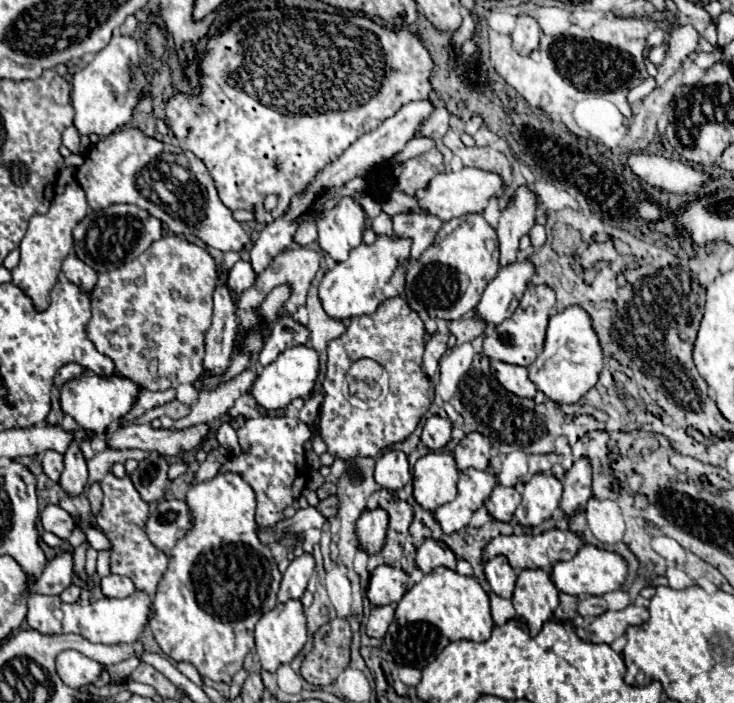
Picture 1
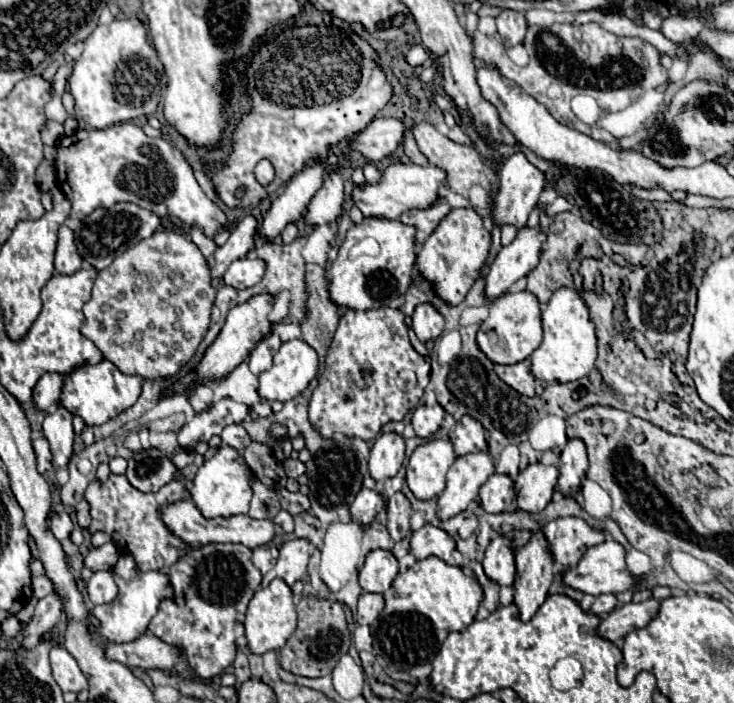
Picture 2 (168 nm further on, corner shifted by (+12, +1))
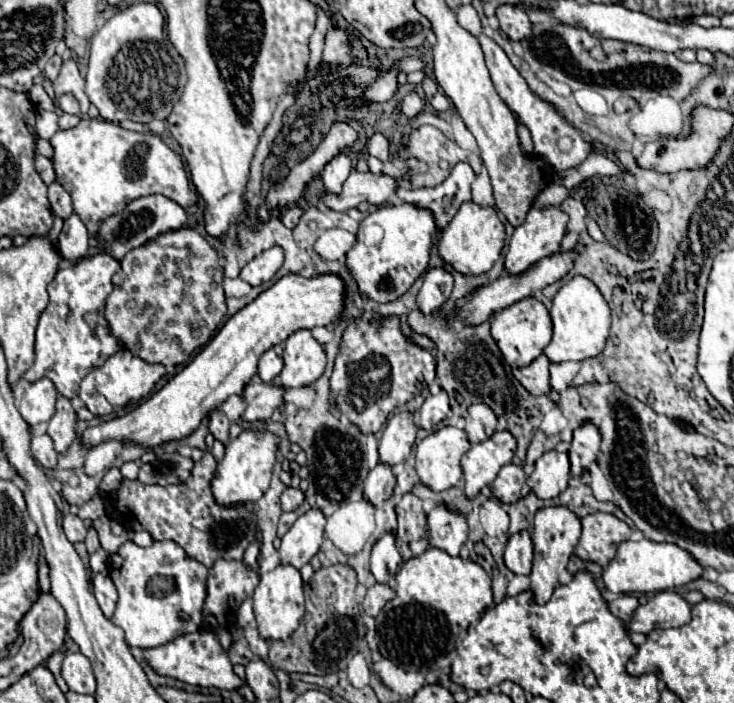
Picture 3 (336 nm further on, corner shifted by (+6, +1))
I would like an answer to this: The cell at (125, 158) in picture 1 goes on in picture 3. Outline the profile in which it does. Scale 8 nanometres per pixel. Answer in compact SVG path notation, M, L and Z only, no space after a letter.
M82 119L74 129L66 129L66 131L60 129L50 139L50 145L54 149L54 155L50 161L56 171L56 181L70 193L74 211L86 223L90 239L95 239L102 221L108 219L110 215L116 215L118 211L122 211L130 201L134 201L138 197L160 193L172 201L178 201L182 207L188 207L190 203L196 201L196 195L190 191L182 159L158 135L126 131L110 121Z

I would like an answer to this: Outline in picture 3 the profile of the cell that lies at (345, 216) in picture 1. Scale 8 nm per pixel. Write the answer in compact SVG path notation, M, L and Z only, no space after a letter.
M340 151L334 159L330 159L322 171L322 179L324 179L324 187L328 193L338 193L342 191L342 183L348 179L352 171L352 163L350 157Z

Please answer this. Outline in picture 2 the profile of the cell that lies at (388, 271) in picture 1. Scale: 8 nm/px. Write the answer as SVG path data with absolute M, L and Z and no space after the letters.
M366 217L360 225L354 225L346 233L336 261L330 269L326 269L330 301L338 307L368 311L388 307L390 301L406 293L412 283L412 269L416 261L414 233L416 231L410 225L376 217Z

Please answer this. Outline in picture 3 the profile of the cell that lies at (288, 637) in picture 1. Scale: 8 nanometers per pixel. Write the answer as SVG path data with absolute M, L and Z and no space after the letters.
M280 563L274 571L262 573L252 601L260 635L264 639L286 639L298 627L304 615L304 593L302 593L300 571L296 567Z

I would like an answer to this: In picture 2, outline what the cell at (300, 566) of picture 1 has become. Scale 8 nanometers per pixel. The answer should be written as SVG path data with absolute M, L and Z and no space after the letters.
M306 539L286 541L280 549L278 561L264 575L262 587L268 587L268 583L272 579L284 579L288 585L294 585L296 581L300 581L306 573L306 565L308 565L308 557L310 557L308 547L310 547L310 543Z

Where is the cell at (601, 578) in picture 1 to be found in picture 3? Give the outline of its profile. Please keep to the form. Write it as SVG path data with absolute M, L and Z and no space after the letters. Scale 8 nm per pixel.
M650 539L624 541L618 547L616 557L604 569L604 583L614 593L654 593L674 587L682 587L704 575L704 567L682 547L674 543L654 543Z

